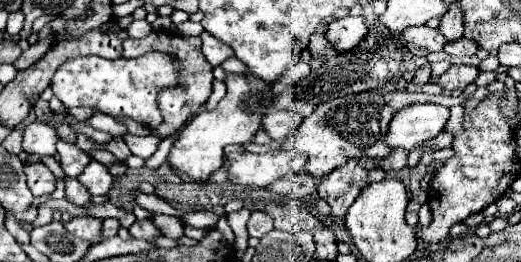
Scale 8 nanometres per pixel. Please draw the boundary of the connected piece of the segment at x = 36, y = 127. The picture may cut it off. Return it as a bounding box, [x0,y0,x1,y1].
[23,121,59,155]

